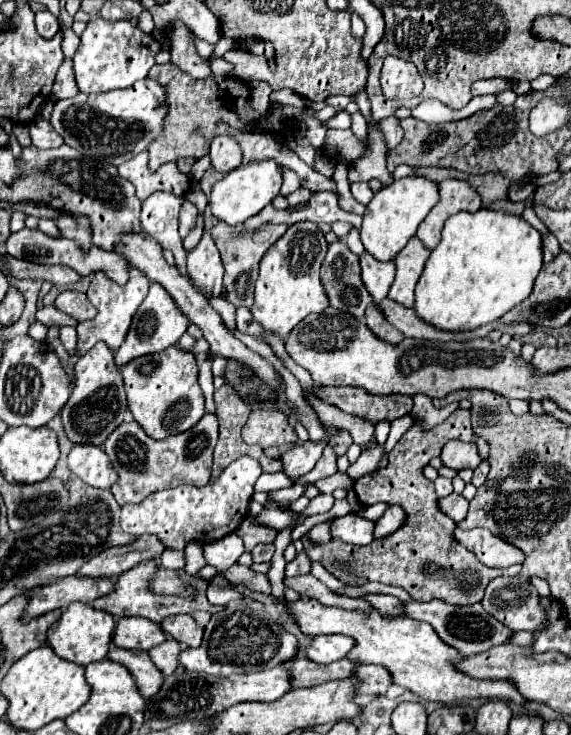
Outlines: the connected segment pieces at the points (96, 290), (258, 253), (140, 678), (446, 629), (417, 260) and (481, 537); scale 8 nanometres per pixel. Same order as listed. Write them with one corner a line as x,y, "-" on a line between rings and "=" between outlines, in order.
136,267
130,269
130,281
126,285
118,285
110,279
106,279
104,273
96,273
92,277
92,283
88,287
88,299
90,303
98,309
98,315
90,321
84,321
84,323
78,323
76,325
76,331
78,331
78,343
76,343
76,357
82,357
86,355
98,341
104,341
112,351
118,351
118,347
122,345
126,333
128,333
128,327
132,323
132,317
136,313
136,309
140,307
142,299
146,297
146,291
148,291
150,283
146,279
146,275
142,275
142,271
138,271
=
218,221
212,229
210,235
222,255
222,265
224,265
224,295
232,305
238,307
250,307
252,305
252,297
254,297
254,283
258,277
258,265
262,255
284,235
287,227
284,225
266,225
254,231
242,231
240,227
230,227
222,221
=
112,647
108,651
108,657
114,663
122,663
130,671
130,675
134,677
138,691
144,699
158,693
158,689
162,685
162,673
154,667
154,663
150,661
146,651
126,651
126,649
=
404,601
402,603
404,615
412,617
412,619
420,619
428,625
432,625
432,629
436,631
436,635
450,647
458,649
462,655
474,655
474,653
482,653
488,651
490,647
508,643
510,637
514,635
510,629
506,629
500,621
496,621
492,615
488,615
480,603
474,605
466,605
466,607
456,607
456,605
448,605
444,601
430,601
430,603
418,603
418,601
=
412,237
408,245
396,255
396,279
388,291
388,297
404,307
412,307
414,303
414,287
420,279
424,263
428,261
430,251
422,247
422,243
=
456,527
454,539
462,543
468,551
472,551
478,557
478,561
482,561
482,565
486,567
506,569
514,563
524,561
520,549
506,543
504,539
493,535
485,528
462,531
460,527

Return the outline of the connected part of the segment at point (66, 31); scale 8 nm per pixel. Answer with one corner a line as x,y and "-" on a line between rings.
60,25
60,33
62,33
62,51
66,57
72,59
78,49
78,35
66,25

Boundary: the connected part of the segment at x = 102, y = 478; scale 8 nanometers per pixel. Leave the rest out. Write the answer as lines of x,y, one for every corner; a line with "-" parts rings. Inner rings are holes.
76,445
68,455
68,465
84,483
98,489
110,489
118,479
104,449
94,445

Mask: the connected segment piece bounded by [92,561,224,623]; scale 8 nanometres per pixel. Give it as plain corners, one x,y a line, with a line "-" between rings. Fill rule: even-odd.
150,561
150,563
142,563
142,565
136,565
134,569
122,573
118,579
116,579
116,585
114,585
114,591
110,591
108,595
96,599
92,603
92,607
100,609
100,611
106,611
110,615
114,615
116,619
124,617
124,615
138,615
138,617
146,617
154,623
160,623
162,619
170,617
170,615
176,615
176,613
190,613
190,611
208,611
208,613
218,613
222,611
224,607
216,607
216,605
210,605
208,599
206,599
206,587
208,583
202,581
202,579
194,579
193,576
188,575
184,569
178,570
180,578
186,583
192,583
198,593
196,593
196,599
180,599
180,597
170,597
170,595
154,595
150,589
148,589
148,583
150,583
150,577
154,575
156,571
156,563

